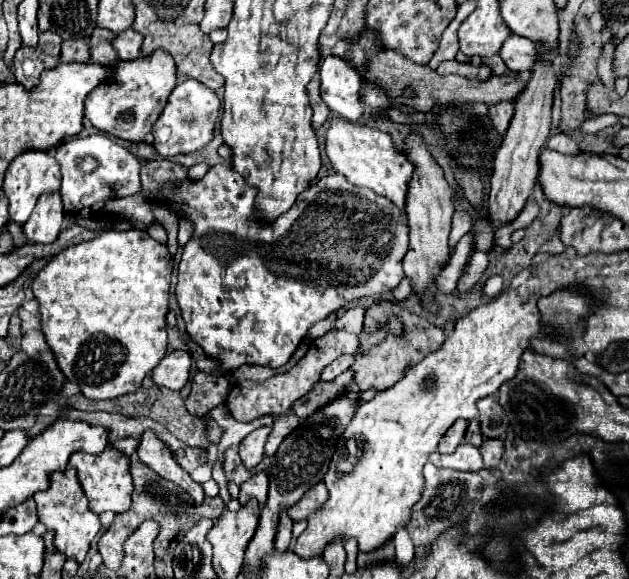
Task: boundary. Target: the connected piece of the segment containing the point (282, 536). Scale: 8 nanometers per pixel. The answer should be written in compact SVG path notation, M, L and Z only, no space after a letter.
M284 512L282 516L280 516L280 524L278 524L278 536L276 536L276 550L278 552L284 552L284 550L288 550L290 548L290 542L292 542L292 520L290 520L290 516Z

